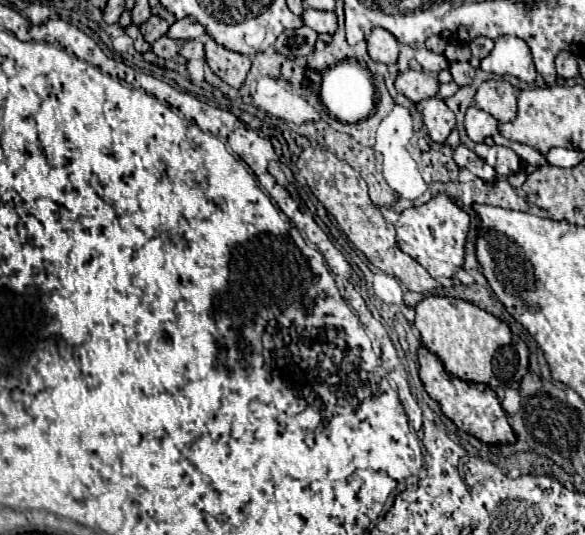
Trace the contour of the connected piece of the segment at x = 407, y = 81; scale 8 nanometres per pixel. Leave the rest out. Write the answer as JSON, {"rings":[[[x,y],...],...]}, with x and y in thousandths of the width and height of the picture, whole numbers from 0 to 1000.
{"rings":[[[696,129],[689,136],[679,140],[675,148],[675,166],[692,178],[696,185],[703,185],[706,193],[716,193],[723,185],[744,181],[750,170],[750,151],[744,140],[733,140],[726,133],[706,133]]]}

